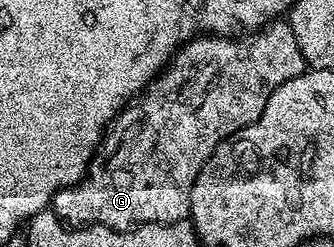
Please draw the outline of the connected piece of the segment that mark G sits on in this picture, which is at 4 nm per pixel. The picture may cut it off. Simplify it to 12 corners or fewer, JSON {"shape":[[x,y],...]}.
{"shape":[[287,21],[200,34],[116,115],[69,227],[184,222],[217,145],[306,70]]}

